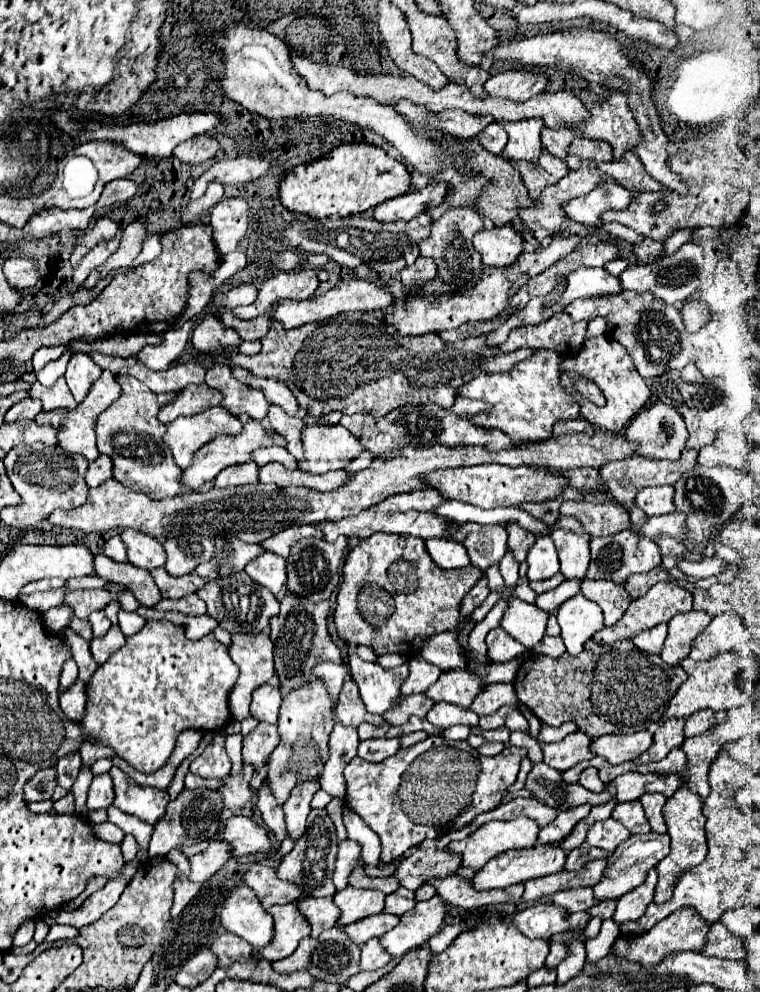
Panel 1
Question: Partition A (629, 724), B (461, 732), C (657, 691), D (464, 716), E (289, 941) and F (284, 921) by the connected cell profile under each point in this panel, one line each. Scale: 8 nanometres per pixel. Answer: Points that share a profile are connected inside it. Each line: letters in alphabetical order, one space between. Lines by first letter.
A C
B
D
E F

